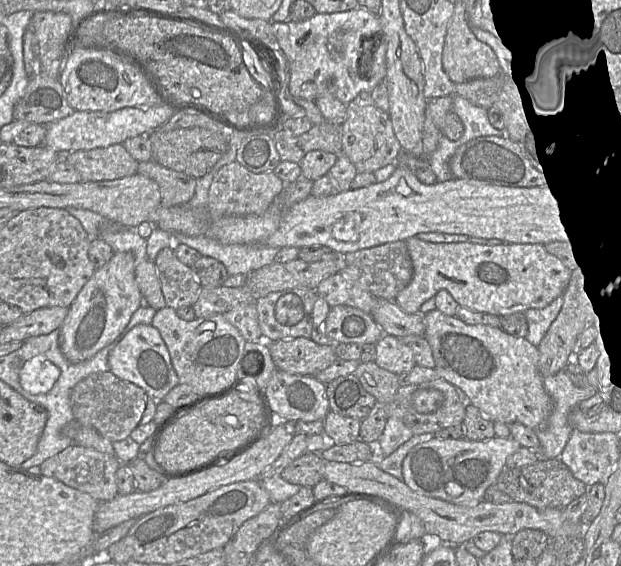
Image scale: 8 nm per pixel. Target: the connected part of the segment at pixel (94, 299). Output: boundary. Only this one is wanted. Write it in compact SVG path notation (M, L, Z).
M115 252L101 268L95 270L82 287L59 330L59 347L64 357L73 363L93 357L122 335L133 313L144 304L135 281L134 257L129 252Z

